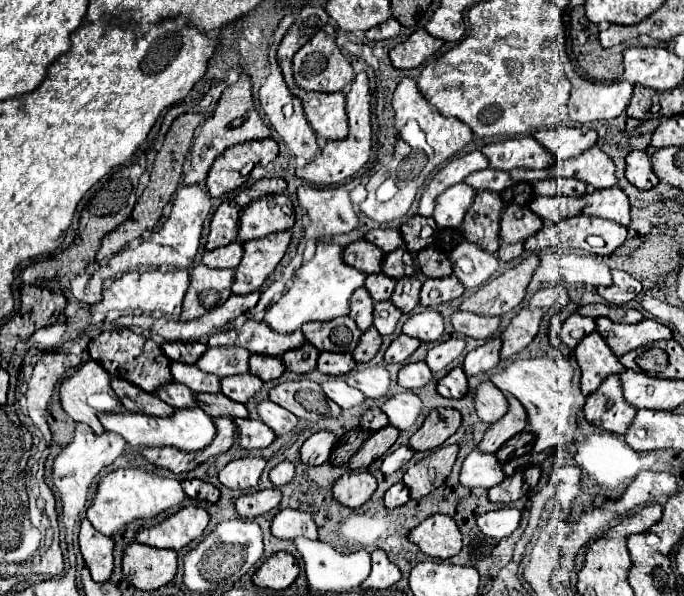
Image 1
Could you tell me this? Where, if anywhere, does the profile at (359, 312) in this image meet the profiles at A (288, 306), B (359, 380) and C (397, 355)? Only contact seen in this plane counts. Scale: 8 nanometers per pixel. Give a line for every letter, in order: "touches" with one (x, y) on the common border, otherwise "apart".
A: touches (350, 298)
B: apart
C: apart

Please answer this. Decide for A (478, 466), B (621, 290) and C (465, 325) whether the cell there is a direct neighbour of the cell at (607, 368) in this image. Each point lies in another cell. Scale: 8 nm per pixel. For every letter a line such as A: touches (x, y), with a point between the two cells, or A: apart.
A: apart
B: apart
C: apart

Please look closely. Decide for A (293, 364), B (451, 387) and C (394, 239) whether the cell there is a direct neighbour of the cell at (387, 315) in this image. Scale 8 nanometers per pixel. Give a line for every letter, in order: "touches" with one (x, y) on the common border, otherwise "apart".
A: apart
B: apart
C: apart

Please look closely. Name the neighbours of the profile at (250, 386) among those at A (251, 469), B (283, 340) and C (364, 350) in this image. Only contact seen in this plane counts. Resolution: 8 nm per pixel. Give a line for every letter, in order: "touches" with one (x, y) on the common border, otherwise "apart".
A: apart
B: apart
C: apart

